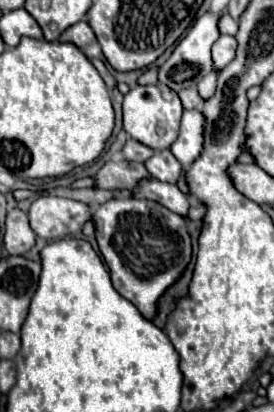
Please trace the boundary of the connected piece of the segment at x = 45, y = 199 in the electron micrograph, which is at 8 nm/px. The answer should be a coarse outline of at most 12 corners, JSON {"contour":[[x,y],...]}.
{"contour":[[41,196],[29,208],[45,240],[77,236],[91,208]]}

